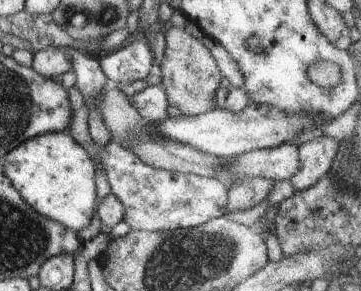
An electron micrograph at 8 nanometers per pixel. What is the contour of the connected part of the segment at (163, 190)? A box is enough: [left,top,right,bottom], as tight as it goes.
[98,140,228,230]

